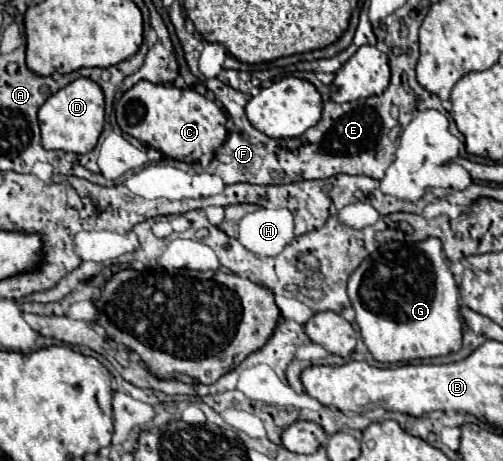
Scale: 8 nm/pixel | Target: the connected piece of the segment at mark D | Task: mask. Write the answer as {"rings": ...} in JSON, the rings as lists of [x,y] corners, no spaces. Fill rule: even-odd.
{"rings":[[[79,77],[67,87],[51,95],[39,109],[39,127],[45,149],[61,149],[73,153],[89,153],[105,125],[105,97],[103,89],[89,77]]]}

